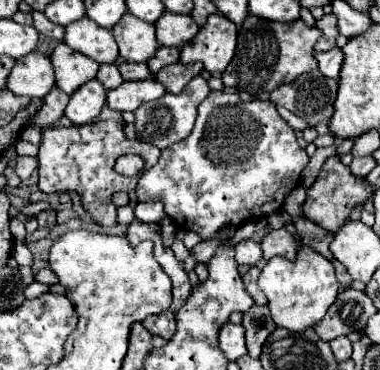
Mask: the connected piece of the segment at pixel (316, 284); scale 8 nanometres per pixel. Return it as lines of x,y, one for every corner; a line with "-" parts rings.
300,245
298,257
294,261
288,261
286,257
268,259
262,267
258,287
266,295
270,317
278,327
284,327
288,331
304,331
306,327
316,325
326,315
328,307
338,295
340,283
336,279
332,261
322,257
312,247

